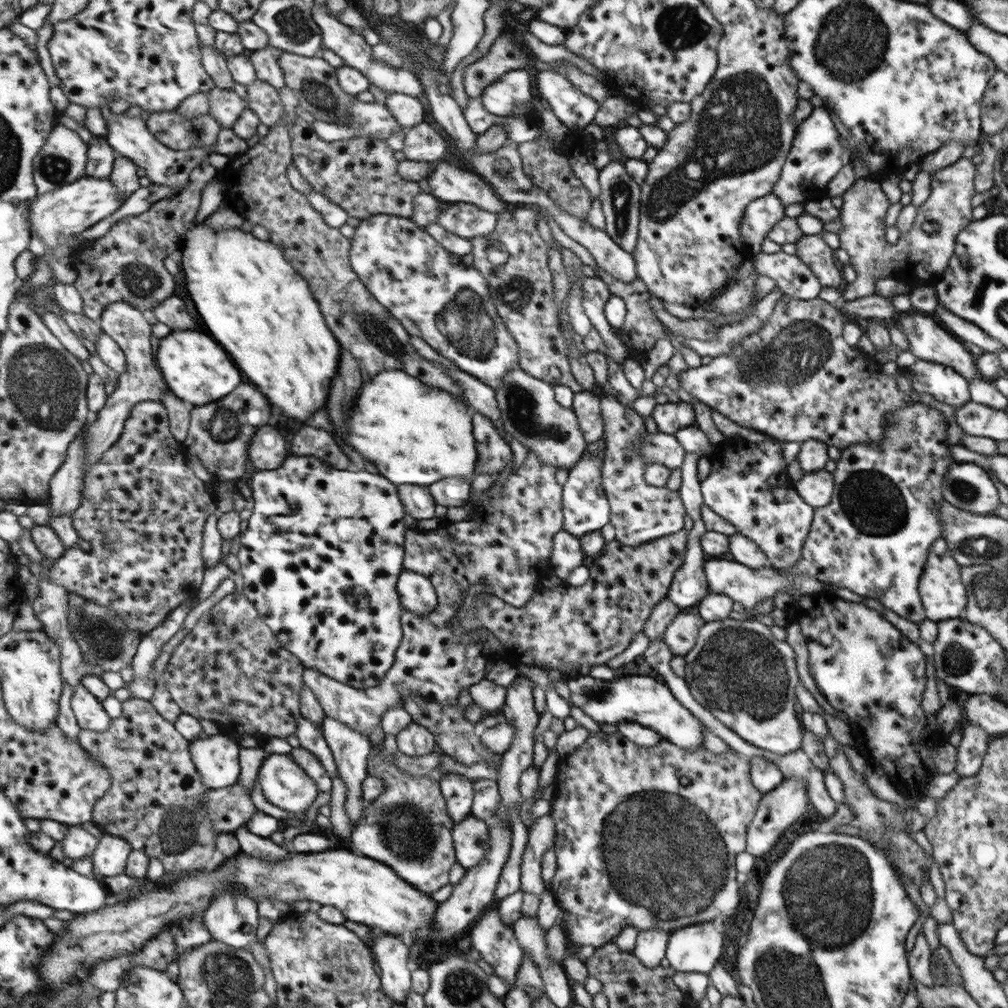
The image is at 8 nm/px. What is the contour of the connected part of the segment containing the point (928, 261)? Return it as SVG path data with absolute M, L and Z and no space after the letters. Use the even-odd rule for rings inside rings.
M960 157L954 164L936 171L931 176L931 193L922 205L918 207L918 212L912 228L908 232L902 233L896 243L886 242L884 238L884 216L890 206L890 201L884 196L881 183L869 178L860 178L842 195L843 205L840 212L840 221L842 221L842 232L838 234L840 239L840 248L843 248L850 257L850 263L856 271L857 277L852 284L847 287L842 299L851 300L863 296L870 296L876 293L876 282L884 278L892 278L898 282L906 282L913 291L918 286L934 285L942 276L944 270L949 265L950 258L954 255L956 237L959 231L964 230L972 218L972 197L976 194L975 177L978 166L972 163L968 157ZM924 222L936 222L938 229L934 233L926 233L922 224Z

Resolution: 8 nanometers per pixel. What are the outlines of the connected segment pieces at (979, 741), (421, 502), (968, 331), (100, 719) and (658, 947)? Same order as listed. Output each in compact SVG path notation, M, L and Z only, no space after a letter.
M968 723L957 749L957 761L954 771L962 777L974 776L980 770L983 756L989 745L989 735L982 727Z
M402 484L398 486L398 489L404 507L416 519L416 522L435 518L439 514L438 506L431 496L428 486Z
M938 301L935 312L941 320L942 326L950 330L952 334L956 334L957 338L965 344L976 344L984 353L998 353L1000 350L1006 350L1006 347L1000 341L988 336L978 325L952 314L950 310L946 310Z
M83 682L76 687L73 708L82 728L94 730L96 732L107 732L113 725L113 718L108 714L105 702L98 700Z
M660 929L640 930L633 954L644 966L659 966L665 957L670 933Z

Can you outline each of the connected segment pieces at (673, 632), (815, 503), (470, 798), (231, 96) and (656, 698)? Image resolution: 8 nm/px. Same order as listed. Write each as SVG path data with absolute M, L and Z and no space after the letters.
M680 611L666 628L662 640L670 647L673 656L688 654L696 644L698 630L704 626L704 620L698 614Z
M825 469L806 473L798 483L794 484L794 488L806 504L814 508L826 506L835 493L834 474Z
M446 773L446 775L438 776L437 779L442 786L442 793L447 800L447 808L452 820L457 823L466 819L471 814L474 803L474 782L458 773Z
M216 87L210 92L211 114L226 129L233 129L243 118L244 112L251 108L251 102L244 100L234 89Z
M588 675L568 679L568 686L570 689L569 702L584 710L598 724L617 725L620 721L630 720L651 728L662 739L672 741L672 744L688 752L696 752L698 748L704 748L705 731L708 729L696 715L676 700L662 679L636 675L605 681Z

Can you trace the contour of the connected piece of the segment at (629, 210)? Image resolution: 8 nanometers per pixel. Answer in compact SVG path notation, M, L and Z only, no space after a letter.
M613 159L604 168L599 169L598 180L601 193L597 199L596 214L599 223L622 250L632 255L639 234L641 186L626 173L622 162Z

